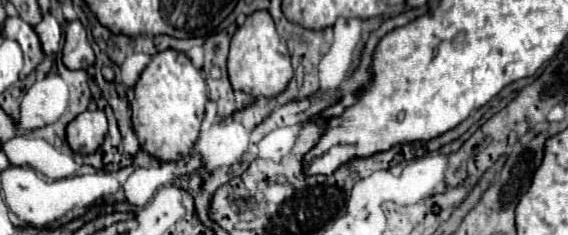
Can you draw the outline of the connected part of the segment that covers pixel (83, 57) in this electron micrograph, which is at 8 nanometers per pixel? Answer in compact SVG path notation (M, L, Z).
M79 19L71 21L65 29L63 63L67 69L87 69L89 65L95 63L93 49L87 41L87 31Z

